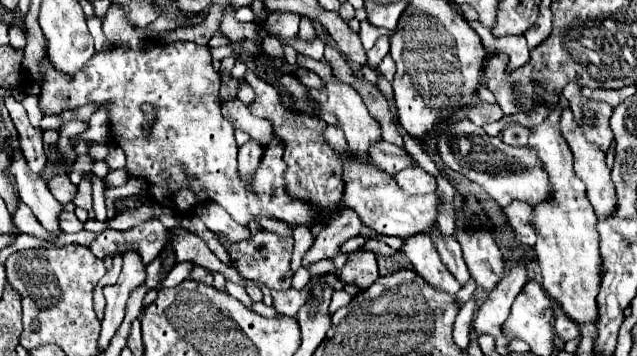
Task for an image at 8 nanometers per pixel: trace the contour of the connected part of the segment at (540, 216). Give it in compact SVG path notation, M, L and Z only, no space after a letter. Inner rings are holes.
M552 111L550 117L532 129L530 147L538 151L540 161L544 163L546 173L550 175L554 193L552 203L546 201L544 205L534 207L534 225L538 229L538 241L534 245L536 259L542 269L542 287L544 291L560 305L560 309L576 323L588 325L596 323L598 319L598 303L596 297L602 285L600 273L600 233L596 229L596 215L592 205L586 199L584 183L576 177L572 169L572 153L568 143L560 135L558 129L558 111Z

